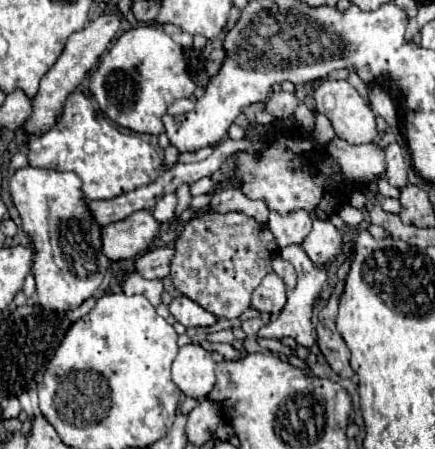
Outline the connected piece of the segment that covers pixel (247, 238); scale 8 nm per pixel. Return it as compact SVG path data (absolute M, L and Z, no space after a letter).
M204 211L192 217L176 239L170 277L182 295L190 297L218 319L238 319L250 307L252 291L272 271L272 261L278 257L278 251L270 229L252 217Z

